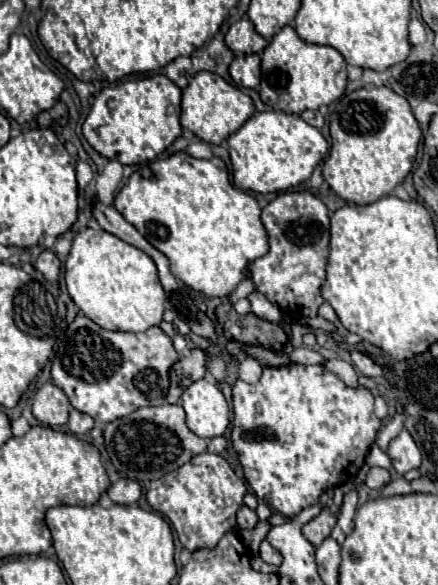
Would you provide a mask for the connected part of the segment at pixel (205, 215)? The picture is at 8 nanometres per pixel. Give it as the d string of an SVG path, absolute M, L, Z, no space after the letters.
M184 152L172 154L170 158L158 158L130 176L126 186L116 194L114 208L154 248L166 254L170 260L170 270L176 278L210 298L228 298L248 276L250 262L268 252L268 234L260 220L258 202L230 184L228 168L220 158L196 160Z

